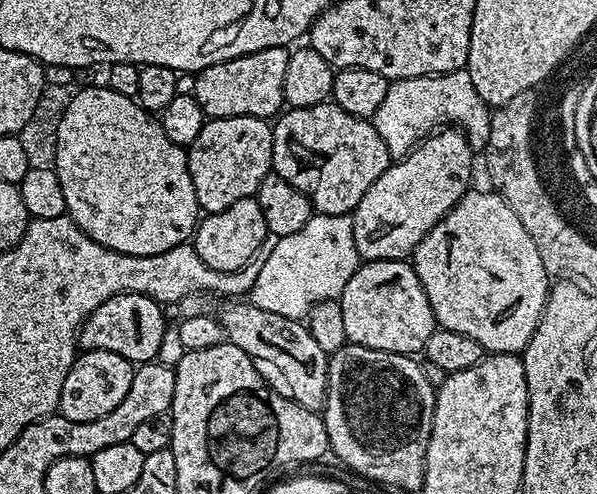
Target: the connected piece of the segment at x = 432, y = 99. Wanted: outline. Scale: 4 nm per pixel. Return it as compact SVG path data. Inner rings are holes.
M467 68L453 73L438 73L435 77L415 77L391 82L386 91L386 99L382 99L378 111L370 120L378 131L378 135L382 135L382 143L386 143L386 151L392 159L399 159L411 153L429 133L437 132L438 127L459 129L473 150L483 150L490 139L490 123L492 122L489 106L484 104L478 91L474 91L474 83L470 83Z

